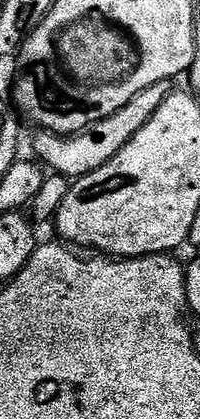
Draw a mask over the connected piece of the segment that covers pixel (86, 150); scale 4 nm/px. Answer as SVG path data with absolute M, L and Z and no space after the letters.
M171 82L153 84L153 88L145 88L145 92L137 92L137 96L133 96L133 100L129 100L129 104L125 104L125 108L113 112L113 116L93 124L88 130L83 130L79 134L64 136L46 132L36 133L36 155L34 154L34 157L48 171L68 180L83 178L89 172L97 172L97 168L101 168L101 164L109 164L109 160L113 160L113 156L117 156L117 152L121 152L121 148L125 148L125 144L129 144L129 140L133 140L133 136L137 136L137 132L141 132L141 128L145 128L145 124L151 119L153 112L157 112L157 108L161 108L163 101L172 92Z

